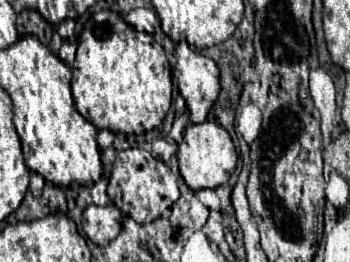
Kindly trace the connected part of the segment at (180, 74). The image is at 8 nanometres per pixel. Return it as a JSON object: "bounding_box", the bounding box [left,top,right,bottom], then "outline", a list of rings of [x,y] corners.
{"bounding_box":[175,42,221,124],"outline":[[[187,42],[177,44],[175,56],[175,78],[179,92],[187,102],[191,122],[201,124],[207,120],[207,114],[221,92],[219,68],[211,58],[191,50]]]}

